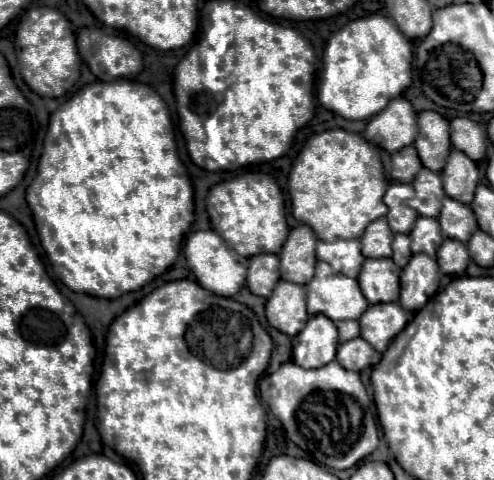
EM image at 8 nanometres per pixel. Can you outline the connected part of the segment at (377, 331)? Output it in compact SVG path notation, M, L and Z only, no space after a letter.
M374 304L360 316L360 336L378 352L388 348L388 342L402 332L410 314L400 304Z

